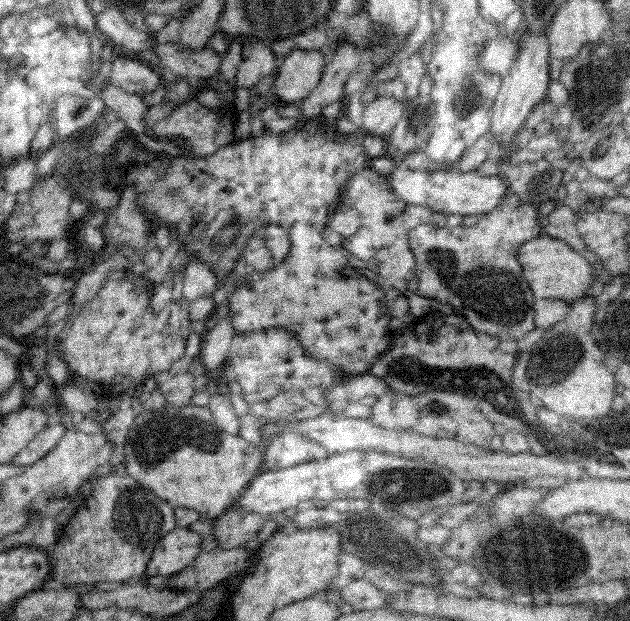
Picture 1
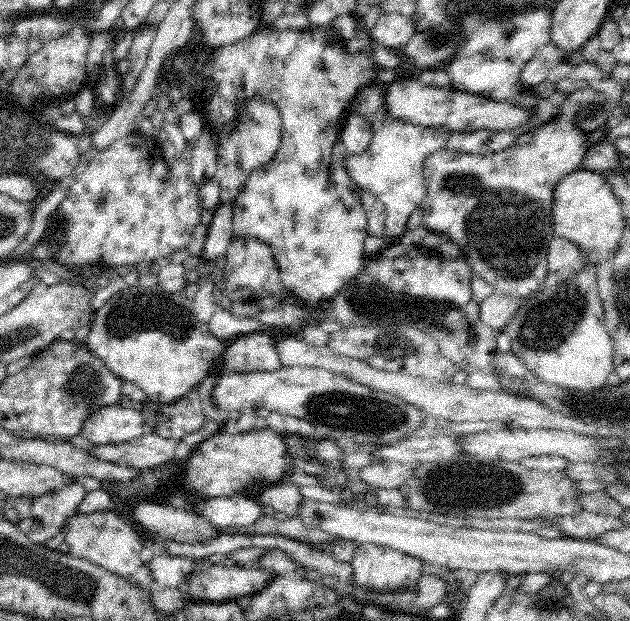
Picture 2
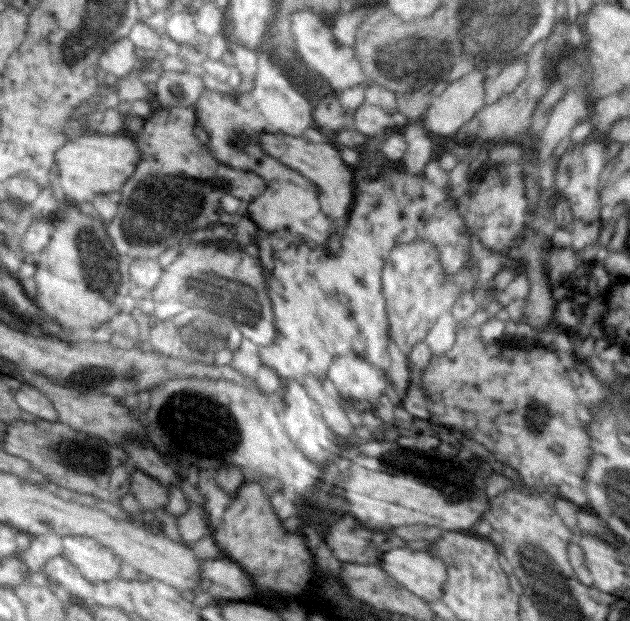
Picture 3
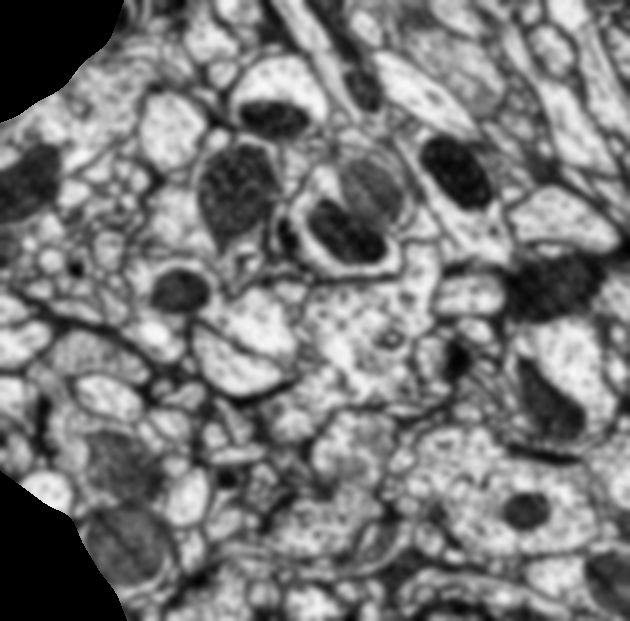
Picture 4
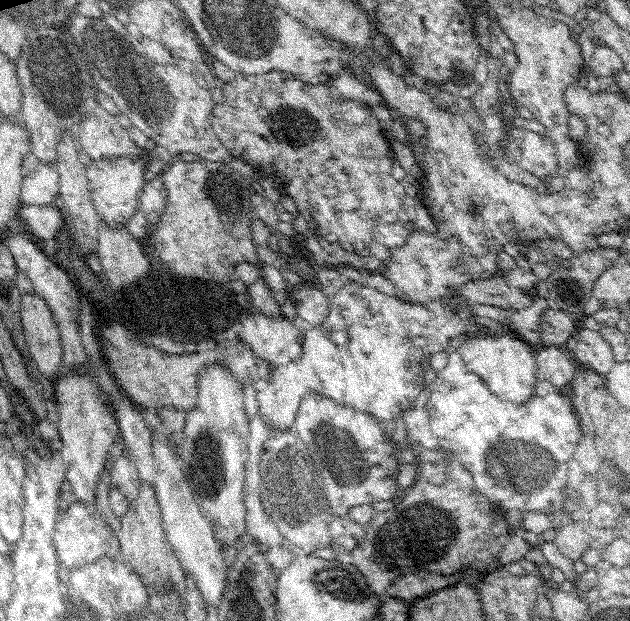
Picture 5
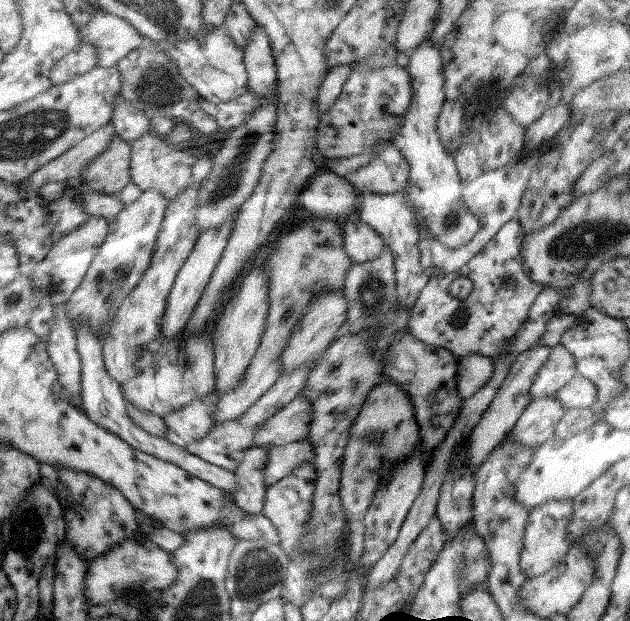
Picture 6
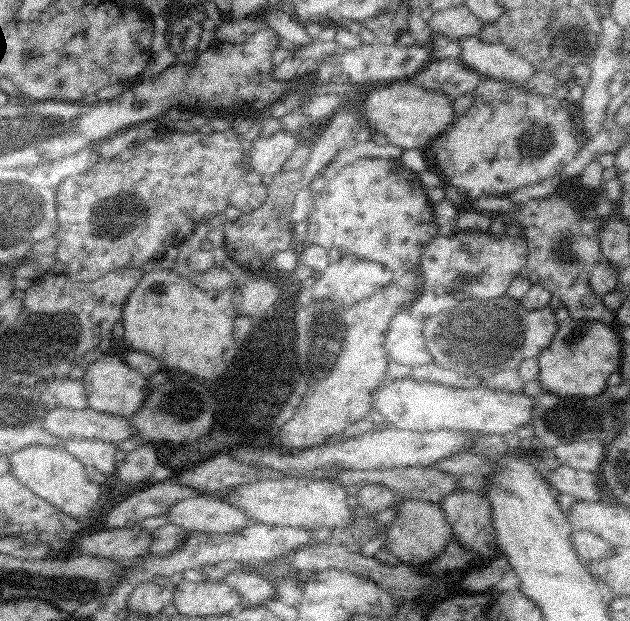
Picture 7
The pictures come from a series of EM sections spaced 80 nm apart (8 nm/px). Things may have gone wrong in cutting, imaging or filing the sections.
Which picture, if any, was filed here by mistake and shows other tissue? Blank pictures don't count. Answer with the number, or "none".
6

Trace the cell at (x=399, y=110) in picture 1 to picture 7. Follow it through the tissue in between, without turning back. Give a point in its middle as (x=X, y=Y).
(x=454, y=24)

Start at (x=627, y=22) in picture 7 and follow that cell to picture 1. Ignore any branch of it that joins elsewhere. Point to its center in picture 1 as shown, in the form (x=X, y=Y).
(x=583, y=21)

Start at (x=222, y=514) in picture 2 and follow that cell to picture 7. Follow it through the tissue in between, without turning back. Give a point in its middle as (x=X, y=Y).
(x=206, y=515)

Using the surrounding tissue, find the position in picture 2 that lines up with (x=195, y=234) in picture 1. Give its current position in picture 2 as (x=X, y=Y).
(x=198, y=109)

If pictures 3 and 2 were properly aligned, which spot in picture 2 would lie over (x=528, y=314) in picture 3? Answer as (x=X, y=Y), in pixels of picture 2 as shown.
(x=144, y=104)

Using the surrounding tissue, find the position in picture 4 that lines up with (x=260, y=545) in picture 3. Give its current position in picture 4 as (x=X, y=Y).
(x=576, y=216)

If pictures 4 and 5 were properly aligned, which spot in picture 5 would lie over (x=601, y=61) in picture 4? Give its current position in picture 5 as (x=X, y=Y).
(x=30, y=507)

